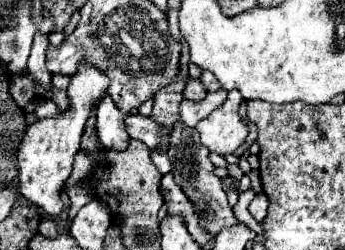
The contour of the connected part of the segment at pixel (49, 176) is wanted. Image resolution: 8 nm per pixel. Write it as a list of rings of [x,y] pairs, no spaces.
[[[83,61],[79,63],[77,73],[71,77],[71,83],[67,87],[69,107],[65,111],[59,111],[51,119],[37,119],[33,125],[27,127],[23,141],[19,145],[19,187],[27,201],[41,207],[49,215],[59,215],[63,209],[61,201],[61,189],[67,177],[73,169],[73,157],[79,151],[81,137],[87,125],[87,119],[91,115],[93,105],[105,95],[109,87],[107,75],[93,67],[91,63]]]

